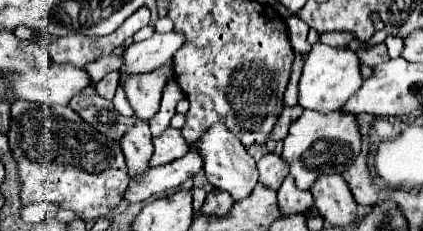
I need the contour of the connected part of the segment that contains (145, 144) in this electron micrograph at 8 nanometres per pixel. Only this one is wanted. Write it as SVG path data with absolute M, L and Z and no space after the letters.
M137 120L137 124L129 128L129 132L125 132L125 136L121 138L121 148L129 166L129 176L135 178L141 172L145 172L149 168L149 160L153 154L149 124Z

